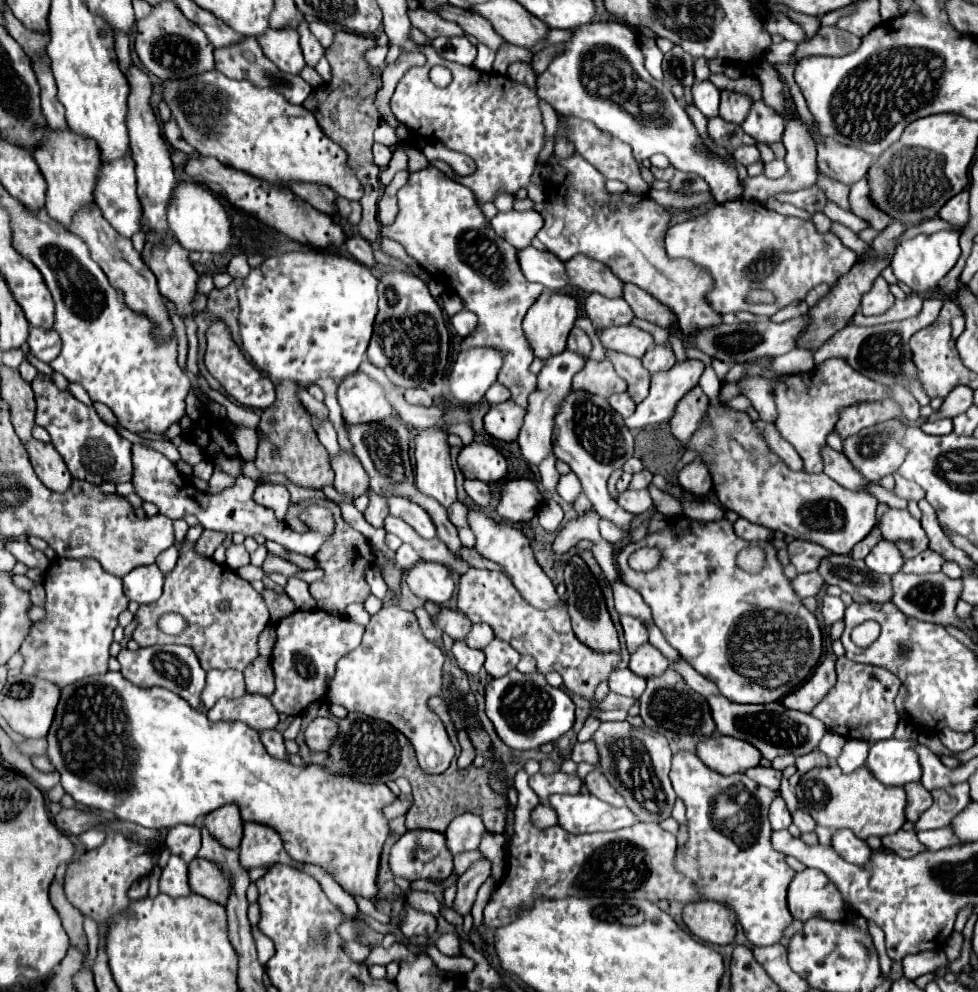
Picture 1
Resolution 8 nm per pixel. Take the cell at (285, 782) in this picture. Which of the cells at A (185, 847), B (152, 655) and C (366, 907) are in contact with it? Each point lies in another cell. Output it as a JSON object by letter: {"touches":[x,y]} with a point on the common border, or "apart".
{"A":{"touches":[182,823]},"B":{"touches":[165,689]},"C":{"touches":[365,897]}}

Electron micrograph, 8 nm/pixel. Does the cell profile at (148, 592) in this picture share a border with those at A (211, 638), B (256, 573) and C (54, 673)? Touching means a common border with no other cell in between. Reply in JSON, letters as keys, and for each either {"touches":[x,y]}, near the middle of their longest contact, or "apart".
{"A":{"touches":[159,596]},"B":"apart","C":{"touches":[123,590]}}

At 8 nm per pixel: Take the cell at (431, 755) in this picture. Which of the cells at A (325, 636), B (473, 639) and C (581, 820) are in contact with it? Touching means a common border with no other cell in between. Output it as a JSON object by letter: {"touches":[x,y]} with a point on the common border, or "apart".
{"A":{"touches":[339,659]},"B":"apart","C":"apart"}

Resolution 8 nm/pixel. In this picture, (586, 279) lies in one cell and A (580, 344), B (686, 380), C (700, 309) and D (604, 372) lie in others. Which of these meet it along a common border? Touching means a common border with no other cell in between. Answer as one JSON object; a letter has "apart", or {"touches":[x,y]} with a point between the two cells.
{"A":"apart","B":"apart","C":{"touches":[600,262]},"D":"apart"}

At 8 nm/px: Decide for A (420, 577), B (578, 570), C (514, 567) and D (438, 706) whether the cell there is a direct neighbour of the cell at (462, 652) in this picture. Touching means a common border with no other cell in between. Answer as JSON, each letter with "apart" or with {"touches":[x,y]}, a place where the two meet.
{"A":"apart","B":"apart","C":"apart","D":"apart"}

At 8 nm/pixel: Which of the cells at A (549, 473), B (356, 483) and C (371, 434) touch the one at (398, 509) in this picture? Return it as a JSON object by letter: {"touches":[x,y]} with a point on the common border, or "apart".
{"A":"apart","B":"apart","C":{"touches":[421,507]}}

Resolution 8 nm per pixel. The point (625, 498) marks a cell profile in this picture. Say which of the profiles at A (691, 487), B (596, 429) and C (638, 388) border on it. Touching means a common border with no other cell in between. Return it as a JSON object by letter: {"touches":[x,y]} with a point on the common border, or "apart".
{"A":"apart","B":{"touches":[624,509]},"C":"apart"}

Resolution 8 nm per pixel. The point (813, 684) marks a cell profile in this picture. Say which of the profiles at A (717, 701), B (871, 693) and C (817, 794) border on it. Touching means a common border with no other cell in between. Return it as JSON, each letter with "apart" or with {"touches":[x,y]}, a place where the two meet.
{"A":{"touches":[793,709]},"B":{"touches":[830,689]},"C":"apart"}

